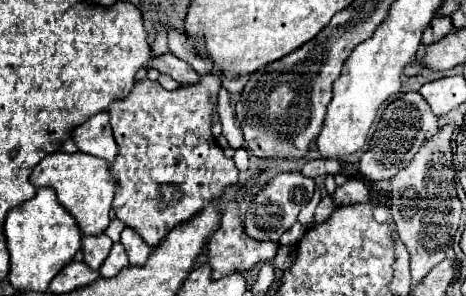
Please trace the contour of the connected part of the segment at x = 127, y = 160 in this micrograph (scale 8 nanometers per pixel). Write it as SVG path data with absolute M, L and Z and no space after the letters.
M202 74L196 84L180 86L176 90L164 90L158 82L140 80L134 84L130 94L108 106L110 124L118 142L118 158L110 162L110 176L116 182L112 206L116 218L136 230L150 246L156 246L174 226L190 220L208 202L218 198L226 186L238 182L234 162L224 156L210 130L214 124L214 108L220 88L222 82L218 74Z

